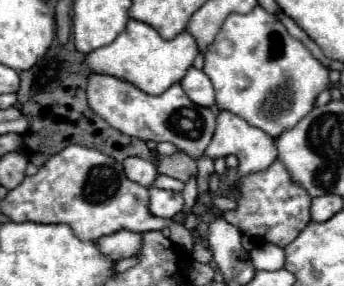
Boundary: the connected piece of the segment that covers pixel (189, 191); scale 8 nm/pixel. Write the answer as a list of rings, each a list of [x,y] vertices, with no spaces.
[[[191,177],[186,183],[182,191],[184,198],[184,209],[182,211],[183,218],[181,223],[184,224],[186,216],[191,213],[191,209],[194,206],[198,192],[197,192],[197,180],[194,177]]]

